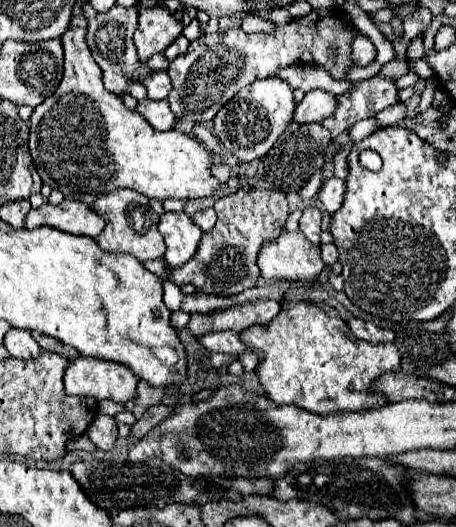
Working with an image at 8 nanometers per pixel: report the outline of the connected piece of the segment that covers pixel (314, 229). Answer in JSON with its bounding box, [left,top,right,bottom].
[300,206,320,246]

